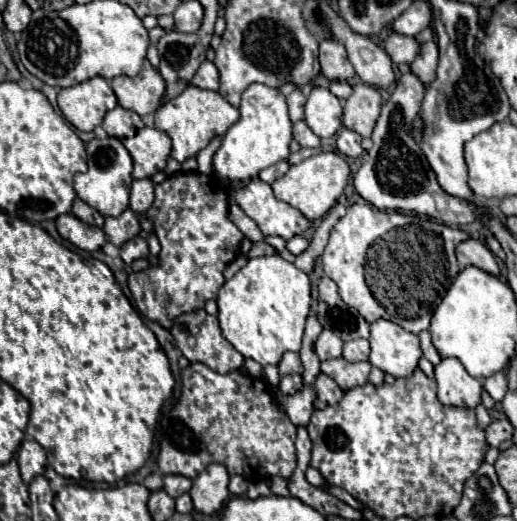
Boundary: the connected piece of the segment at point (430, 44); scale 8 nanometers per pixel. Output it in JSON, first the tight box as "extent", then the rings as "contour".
{"extent":[410,41,438,87],"contour":[[[426,41],[422,43],[420,53],[412,61],[410,69],[422,81],[424,87],[430,87],[430,83],[436,79],[436,67],[438,67],[438,47],[434,41]]]}

